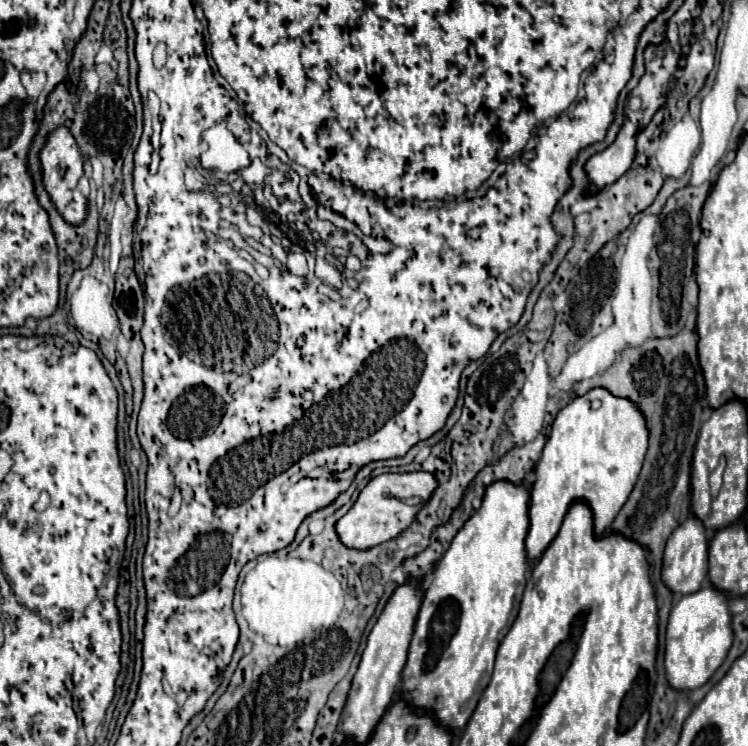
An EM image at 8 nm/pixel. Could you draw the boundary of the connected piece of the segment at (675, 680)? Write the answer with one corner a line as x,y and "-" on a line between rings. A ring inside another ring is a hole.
712,586
700,588
694,594
682,596
678,604
670,612
668,628
666,628
666,654
664,668
668,684
678,690
696,690
704,686
710,676
724,662
730,644
732,644
732,618
726,606
726,594
718,592

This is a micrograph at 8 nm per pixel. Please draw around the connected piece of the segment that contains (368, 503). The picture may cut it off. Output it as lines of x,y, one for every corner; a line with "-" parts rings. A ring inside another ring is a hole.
408,472
408,474
382,474
372,478
360,492
356,504
336,524
340,540
350,548
372,548
382,542
394,540
416,520
422,506
432,498
438,488
438,480
430,472

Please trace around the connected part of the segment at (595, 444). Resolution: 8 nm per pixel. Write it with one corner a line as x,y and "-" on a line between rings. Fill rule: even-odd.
594,388
562,408
534,468
536,478
530,490
530,528
526,536
530,564
542,558
574,502
590,506
594,512
594,534
602,538
638,480
646,448
648,430
644,416
632,408
630,400
612,396
604,388

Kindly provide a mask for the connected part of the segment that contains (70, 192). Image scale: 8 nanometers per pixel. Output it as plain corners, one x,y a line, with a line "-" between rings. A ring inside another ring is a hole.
56,126
48,134
46,144
40,152
40,162
42,162
42,182
54,208
58,210
58,214
64,218
66,224
80,226
88,216
88,198
78,190
78,182
84,176
84,162
76,140
66,126

